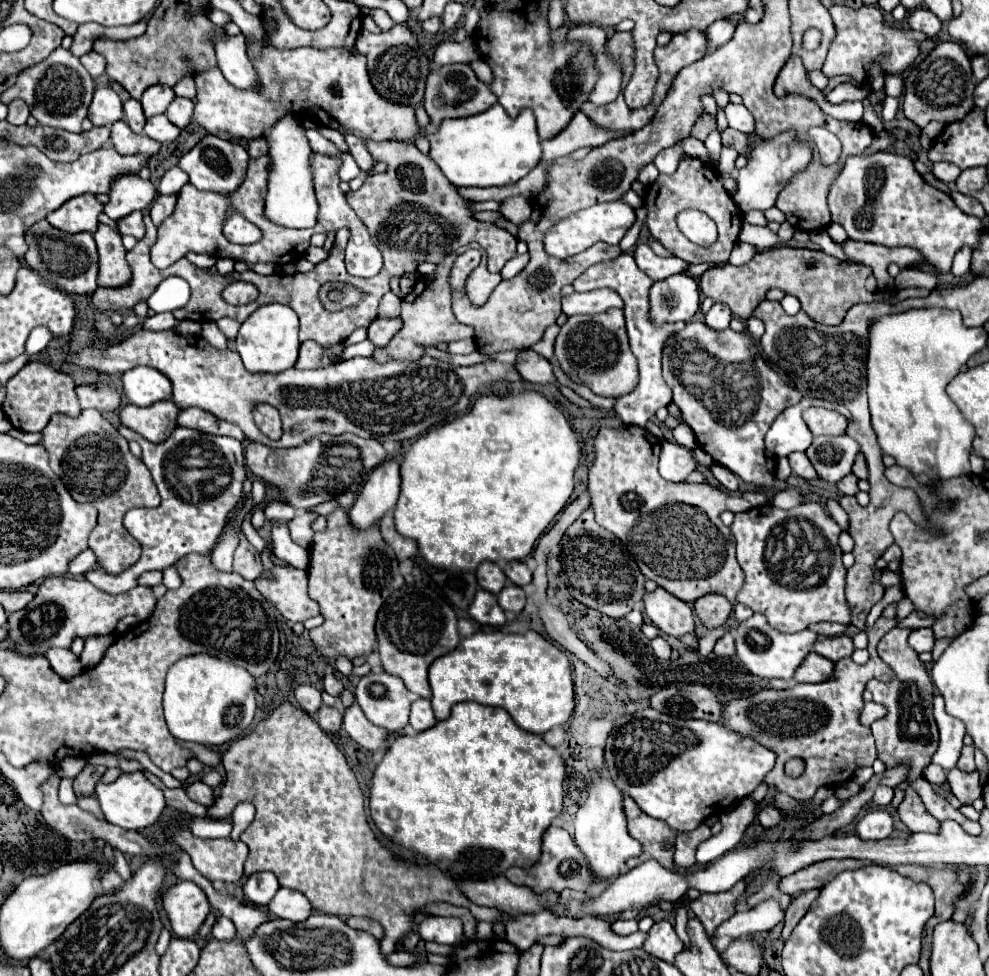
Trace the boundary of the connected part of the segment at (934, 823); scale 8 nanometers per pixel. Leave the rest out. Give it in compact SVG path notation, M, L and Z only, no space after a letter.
M906 790L904 802L900 804L898 814L910 832L938 832L940 830L940 822L928 814L928 810L924 808L924 804L920 802L914 790Z

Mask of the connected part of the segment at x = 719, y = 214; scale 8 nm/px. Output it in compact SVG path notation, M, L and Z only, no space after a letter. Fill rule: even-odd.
M686 156L678 170L670 176L660 174L658 180L654 184L648 186L646 192L646 208L648 208L648 218L646 218L646 226L650 230L650 236L656 238L666 250L670 250L674 256L680 256L682 260L686 260L688 264L702 264L702 262L726 262L734 244L738 242L738 234L742 228L742 218L738 214L738 208L734 204L734 200L728 196L728 192L722 188L716 168L712 168L712 164L702 164L700 160L694 160L690 156ZM682 210L700 210L704 214L708 214L718 228L718 238L712 246L704 248L698 246L694 242L690 242L676 224L676 216Z

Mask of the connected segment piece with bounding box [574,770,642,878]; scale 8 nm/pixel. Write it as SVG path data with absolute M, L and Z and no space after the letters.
M592 770L590 794L574 818L574 840L588 858L590 868L598 878L618 876L620 864L624 864L632 856L640 856L640 842L636 844L636 840L626 830L622 792L620 788L616 788L616 784L612 784L612 778L606 772Z

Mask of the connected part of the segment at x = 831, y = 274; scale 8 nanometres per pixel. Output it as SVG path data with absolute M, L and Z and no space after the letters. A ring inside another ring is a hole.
M770 248L764 252L758 252L750 262L744 266L724 266L724 268L712 268L702 274L700 288L704 296L710 296L714 302L724 302L730 306L730 310L740 316L742 320L748 320L754 312L754 308L764 300L766 292L770 288L780 288L786 294L792 294L800 300L802 310L820 324L836 326L844 320L846 312L860 302L874 302L874 294L870 294L864 288L864 280L872 274L872 268L864 264L850 264L840 262L824 252L806 250L806 248Z

